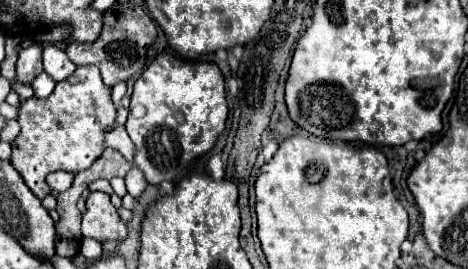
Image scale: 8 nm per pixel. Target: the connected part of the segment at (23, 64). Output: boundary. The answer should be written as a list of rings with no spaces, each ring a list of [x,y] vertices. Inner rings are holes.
[[[40,41],[20,51],[16,73],[18,73],[16,81],[20,83],[30,83],[38,73],[42,73],[42,43]]]

